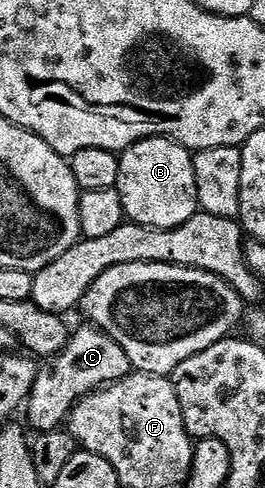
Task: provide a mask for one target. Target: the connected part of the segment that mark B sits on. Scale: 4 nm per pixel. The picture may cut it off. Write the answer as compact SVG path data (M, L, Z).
M164 137L141 139L120 152L119 181L115 190L123 201L123 213L126 220L130 223L138 223L140 227L170 231L187 221L191 221L191 217L199 214L193 156L194 152L184 147L182 143L176 143L173 139Z

